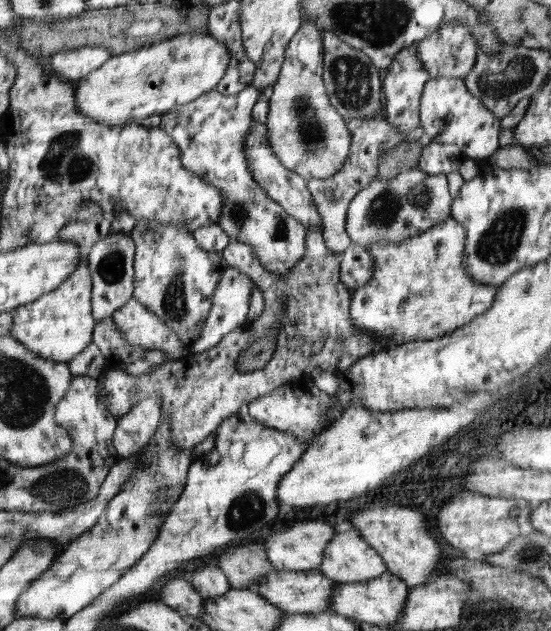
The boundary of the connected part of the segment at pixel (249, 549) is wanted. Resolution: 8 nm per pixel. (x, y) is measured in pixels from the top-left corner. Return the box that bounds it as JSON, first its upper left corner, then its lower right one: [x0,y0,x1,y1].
[218,544,274,590]

